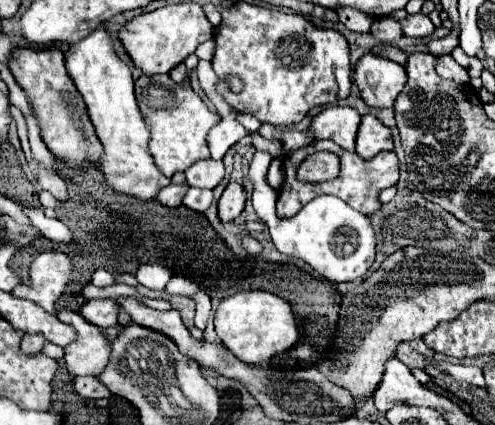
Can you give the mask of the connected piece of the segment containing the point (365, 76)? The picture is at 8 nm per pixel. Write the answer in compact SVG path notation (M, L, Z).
M364 54L354 68L354 82L368 106L390 108L406 84L406 70L392 60Z

